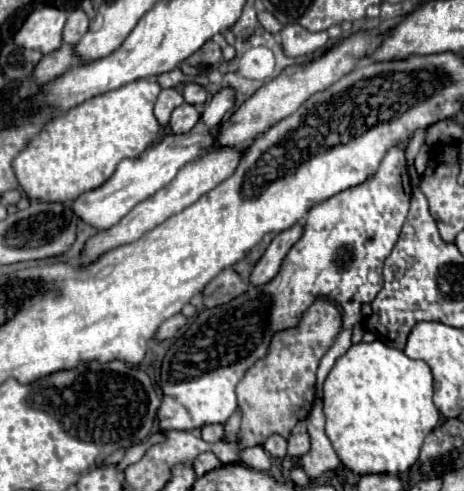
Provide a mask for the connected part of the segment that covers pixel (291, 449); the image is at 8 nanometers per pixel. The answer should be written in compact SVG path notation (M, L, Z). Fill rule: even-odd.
M300 421L288 437L288 455L294 459L300 459L308 451L310 451L310 435L306 429L306 421Z

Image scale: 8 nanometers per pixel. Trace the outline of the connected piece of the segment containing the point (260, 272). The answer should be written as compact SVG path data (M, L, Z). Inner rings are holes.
M296 223L294 227L278 233L272 239L272 243L268 245L268 249L264 251L264 255L260 257L260 261L256 263L256 267L252 269L250 285L264 285L268 281L272 281L278 275L286 253L300 239L300 235L302 235L302 225L300 223Z

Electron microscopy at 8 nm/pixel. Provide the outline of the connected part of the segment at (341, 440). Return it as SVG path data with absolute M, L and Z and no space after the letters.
M382 341L356 343L342 357L336 359L332 371L324 381L324 415L326 435L338 453L340 461L358 475L388 473L400 475L416 461L424 437L440 423L440 413L432 401L432 371L424 361L406 357L404 351L388 347Z

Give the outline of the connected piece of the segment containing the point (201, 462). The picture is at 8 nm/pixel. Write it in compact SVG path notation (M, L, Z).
M200 453L196 459L194 459L194 469L196 469L196 473L198 475L204 475L204 473L208 473L208 471L212 471L212 469L216 469L216 467L220 467L222 463L220 463L220 459L214 455L214 453Z

